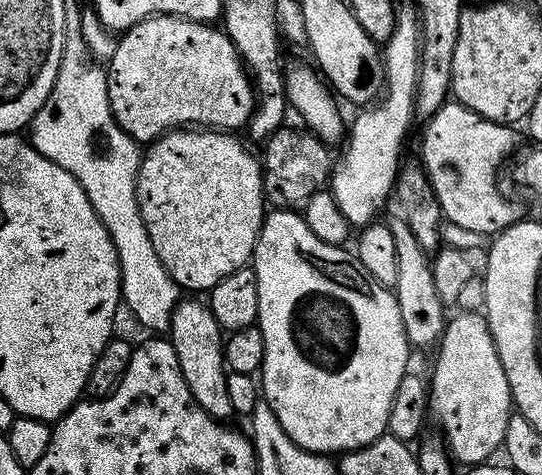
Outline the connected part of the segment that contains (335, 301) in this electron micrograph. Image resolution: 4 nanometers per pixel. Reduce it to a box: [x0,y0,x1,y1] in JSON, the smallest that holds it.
[253,209,409,455]

